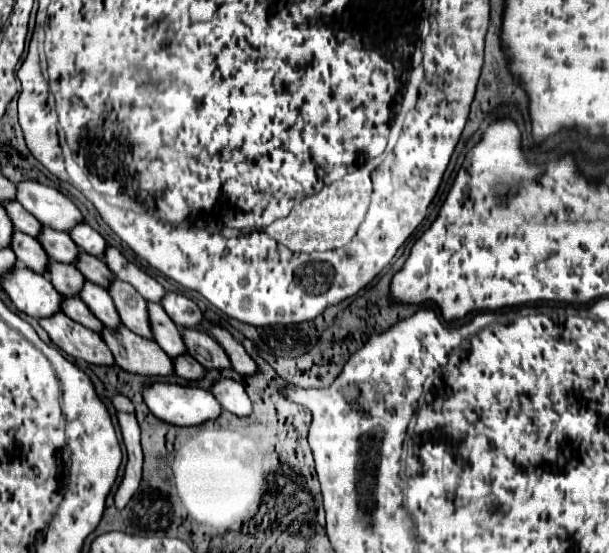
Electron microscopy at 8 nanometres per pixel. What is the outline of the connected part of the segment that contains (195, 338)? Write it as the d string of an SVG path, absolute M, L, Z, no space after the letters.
M185 328L181 330L183 342L187 348L187 354L193 356L201 366L205 368L231 368L227 354L223 348L213 342L213 338L197 328Z

